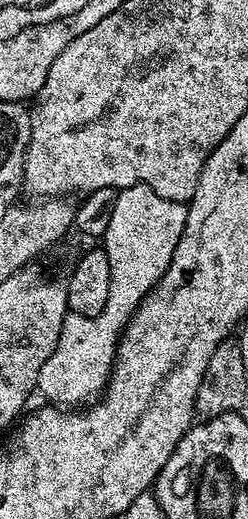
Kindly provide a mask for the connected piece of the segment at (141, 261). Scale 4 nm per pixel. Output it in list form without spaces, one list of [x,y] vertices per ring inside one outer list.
[[[143,183],[118,191],[116,209],[112,209],[104,236],[104,250],[110,267],[126,267],[126,295],[110,294],[104,309],[95,315],[66,314],[60,341],[56,341],[52,357],[40,368],[36,391],[46,398],[43,400],[47,404],[74,409],[97,400],[105,391],[110,370],[114,368],[118,341],[130,314],[157,285],[172,261],[172,253],[176,253],[176,241],[180,241],[180,233],[184,233],[186,208],[187,204],[168,201],[160,197],[160,193],[152,193]]]

